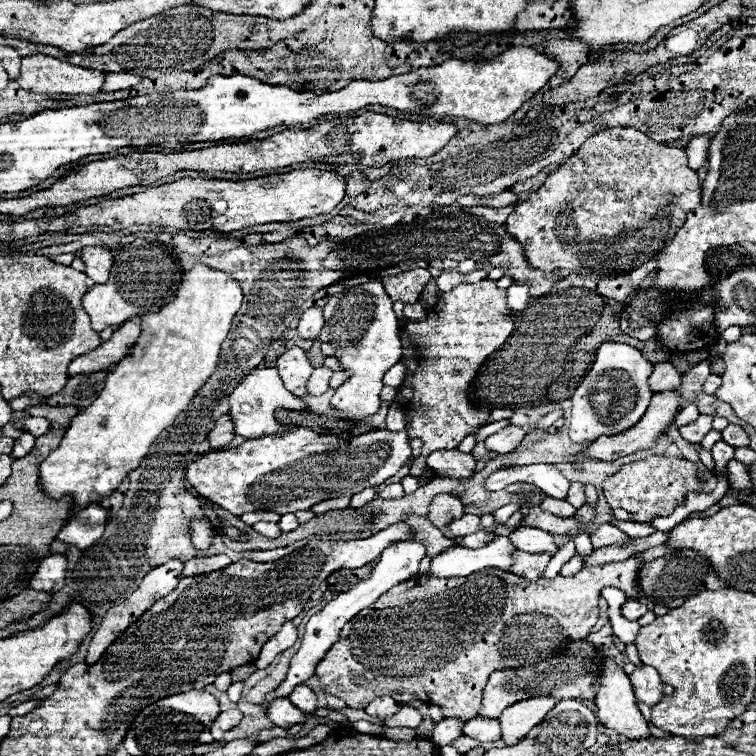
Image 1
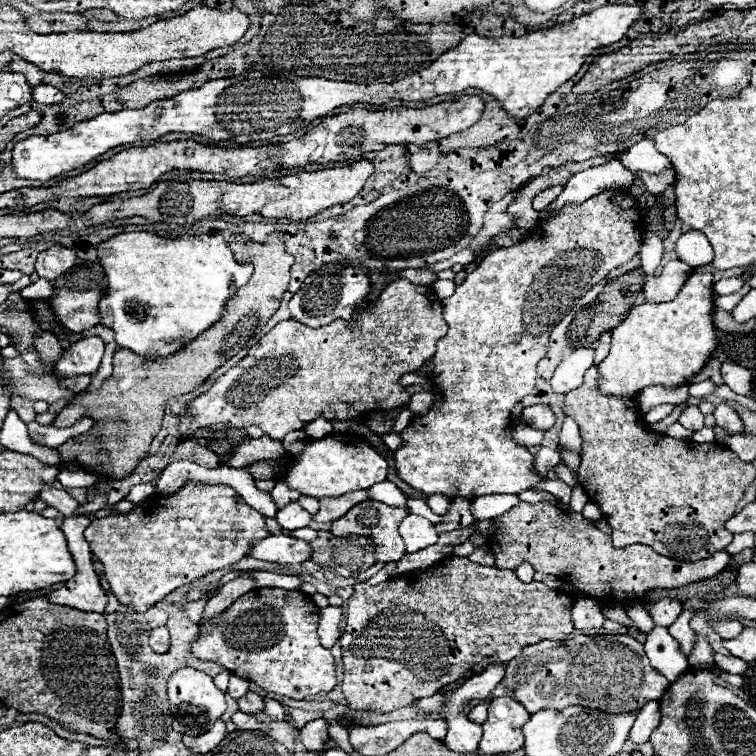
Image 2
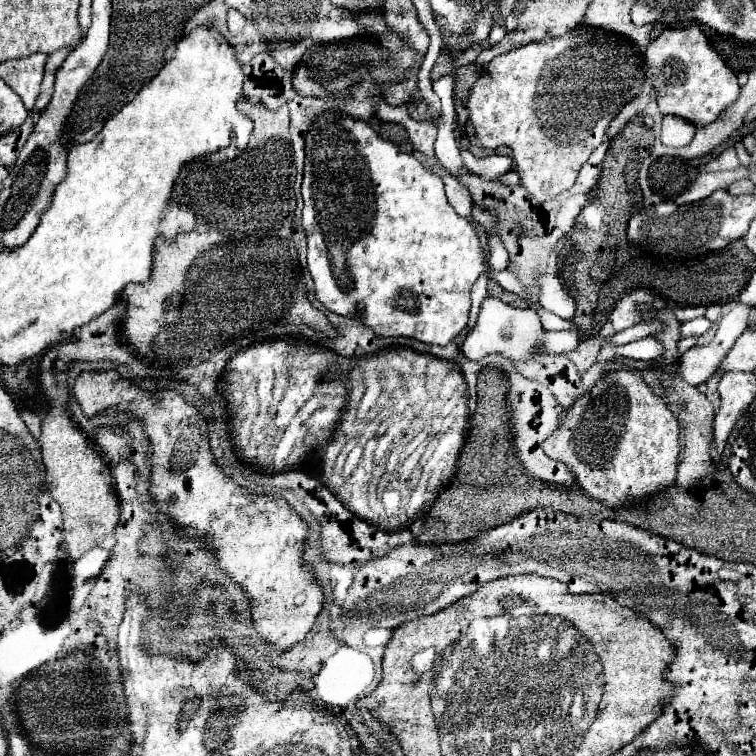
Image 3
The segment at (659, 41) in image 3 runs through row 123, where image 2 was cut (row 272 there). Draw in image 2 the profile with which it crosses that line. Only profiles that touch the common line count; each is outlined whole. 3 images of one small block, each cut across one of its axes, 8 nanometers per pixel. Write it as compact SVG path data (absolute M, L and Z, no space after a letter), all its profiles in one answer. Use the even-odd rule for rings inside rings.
M694 268L686 278L684 286L680 288L678 296L670 302L644 302L630 310L624 322L612 330L610 352L598 364L598 390L602 394L610 394L616 398L632 398L636 392L644 390L646 386L684 386L698 374L706 362L710 360L712 352L716 350L716 330L714 330L714 300L712 300L712 272L706 268Z

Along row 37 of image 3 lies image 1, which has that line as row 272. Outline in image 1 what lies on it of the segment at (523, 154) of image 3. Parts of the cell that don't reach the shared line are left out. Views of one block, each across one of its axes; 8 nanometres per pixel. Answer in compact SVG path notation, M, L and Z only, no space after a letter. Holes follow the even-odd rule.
M608 128L588 138L558 172L546 178L542 188L532 192L528 200L516 204L506 220L506 230L524 244L528 262L548 274L562 270L562 278L570 274L620 276L646 264L654 254L664 250L676 230L684 226L686 214L700 206L700 186L696 170L688 168L684 148L654 142L634 128Z

